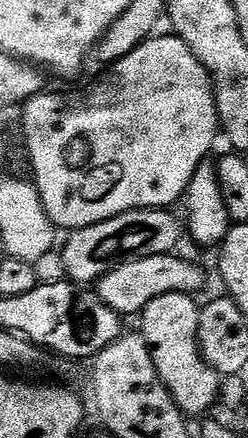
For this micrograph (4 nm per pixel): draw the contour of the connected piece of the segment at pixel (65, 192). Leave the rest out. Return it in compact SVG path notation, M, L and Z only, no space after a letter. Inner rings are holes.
M152 36L146 42L140 43L135 50L129 52L123 59L117 61L110 67L111 75L108 78L100 80L96 86L91 86L83 94L83 102L79 98L62 98L59 94L50 94L44 92L37 97L31 98L22 107L23 113L23 134L27 137L27 154L31 157L31 166L35 169L33 181L39 195L43 201L43 209L51 217L51 222L60 231L70 232L80 230L93 224L101 224L101 220L109 220L118 214L124 214L130 210L162 210L164 208L174 207L174 202L178 203L182 199L184 192L187 190L189 180L193 180L193 172L208 157L211 145L215 142L215 133L220 133L219 113L215 107L215 87L211 85L211 76L207 69L193 56L193 52L185 45L178 36L171 38L159 38ZM51 117L60 118L63 126L51 126ZM107 157L115 158L115 170L119 173L119 202L107 202L103 194L99 194L99 189L103 186L103 165L107 162Z

